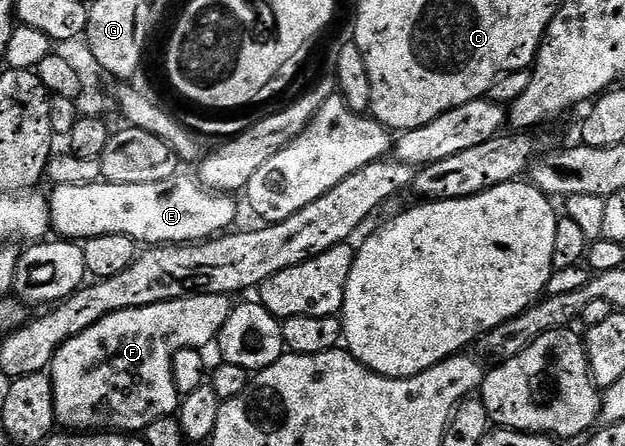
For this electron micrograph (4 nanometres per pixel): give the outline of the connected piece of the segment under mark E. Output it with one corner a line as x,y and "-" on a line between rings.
174,175
159,183
142,185
58,185
47,197
49,224
58,238
74,243
99,235
127,235
145,247
200,243
232,230
237,217
234,198
210,191
189,177

